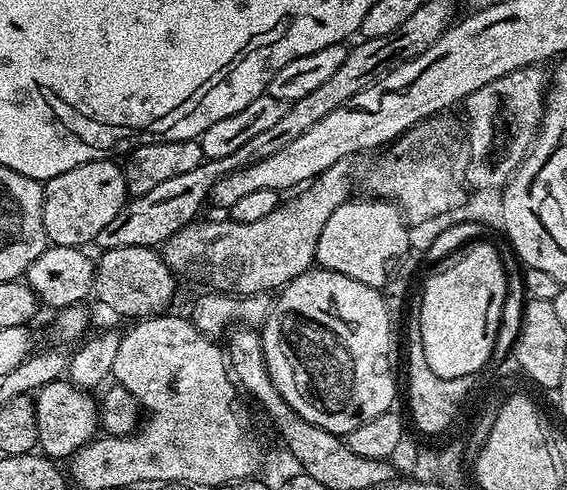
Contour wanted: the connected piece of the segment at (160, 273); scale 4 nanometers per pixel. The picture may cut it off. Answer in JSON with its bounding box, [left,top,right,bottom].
[94,247,177,319]

